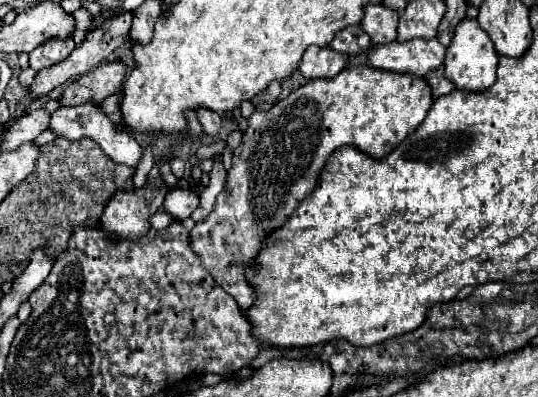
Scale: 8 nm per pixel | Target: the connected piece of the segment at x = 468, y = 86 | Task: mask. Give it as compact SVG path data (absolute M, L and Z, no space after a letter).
M465 18L457 28L451 46L447 48L445 56L445 78L455 84L455 88L465 90L465 92L485 92L487 88L493 86L497 78L497 52L493 48L491 38L487 36L485 30L479 28L477 20Z

